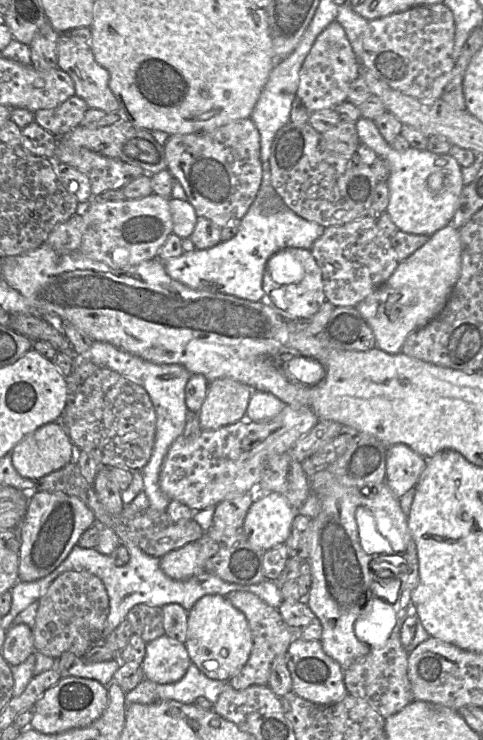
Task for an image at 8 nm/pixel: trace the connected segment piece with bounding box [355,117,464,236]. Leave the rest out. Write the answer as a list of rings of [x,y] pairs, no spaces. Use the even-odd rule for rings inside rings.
[[[359,118],[356,130],[360,143],[367,145],[377,155],[384,156],[390,163],[390,176],[386,181],[389,187],[389,204],[386,213],[397,228],[405,233],[431,236],[438,230],[446,227],[452,220],[463,189],[461,165],[447,154],[435,154],[427,149],[418,150],[411,146],[403,152],[396,151],[380,134],[373,120]]]

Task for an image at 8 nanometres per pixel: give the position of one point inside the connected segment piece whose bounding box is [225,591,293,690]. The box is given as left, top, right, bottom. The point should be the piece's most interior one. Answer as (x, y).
(271, 636)

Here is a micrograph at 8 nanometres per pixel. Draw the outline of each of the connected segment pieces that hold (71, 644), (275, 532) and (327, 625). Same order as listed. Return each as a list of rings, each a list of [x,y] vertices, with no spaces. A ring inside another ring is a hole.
[[[85,570],[62,573],[39,600],[35,624],[31,629],[35,651],[54,659],[59,659],[65,652],[82,657],[95,642],[104,642],[102,633],[109,606],[107,590],[100,578]]]
[[[279,493],[257,495],[243,523],[249,542],[267,551],[288,539],[297,511]]]
[[[309,458],[301,464],[304,464],[310,493],[315,494],[320,501],[320,511],[312,519],[311,548],[309,557],[306,560],[311,567],[312,576],[311,589],[306,597],[306,603],[321,622],[322,635],[320,642],[323,651],[335,660],[344,671],[353,662],[367,655],[371,650],[368,644],[361,642],[356,637],[354,625],[366,603],[374,597],[371,590],[371,585],[374,581],[389,581],[390,588],[398,591],[397,600],[393,605],[396,617],[396,625],[393,630],[401,630],[412,605],[412,592],[419,582],[417,549],[408,530],[407,516],[400,508],[399,498],[393,494],[386,482],[373,488],[370,495],[364,495],[355,487],[341,485],[327,468],[311,466]],[[383,555],[398,555],[400,557],[400,565],[396,560],[379,557]],[[377,572],[390,572],[393,575],[385,579],[385,577],[378,576]]]

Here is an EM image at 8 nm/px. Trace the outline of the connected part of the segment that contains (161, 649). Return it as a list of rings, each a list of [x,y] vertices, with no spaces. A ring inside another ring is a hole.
[[[165,634],[147,643],[141,666],[146,679],[169,684],[181,680],[190,663],[185,643]]]

